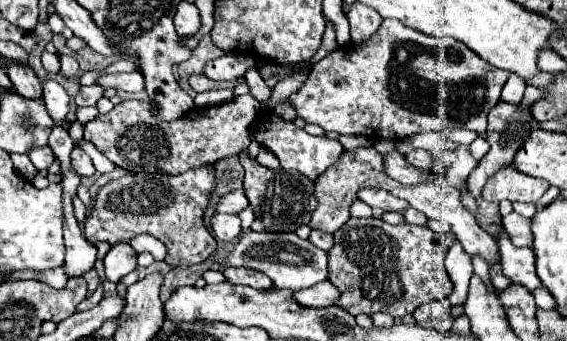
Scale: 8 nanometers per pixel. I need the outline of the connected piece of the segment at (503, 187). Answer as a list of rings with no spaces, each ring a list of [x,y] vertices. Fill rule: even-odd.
[[[508,165],[488,179],[482,189],[482,197],[492,203],[500,203],[502,199],[508,199],[512,203],[536,203],[548,187],[548,181],[524,177],[524,173],[516,173],[516,169]]]

